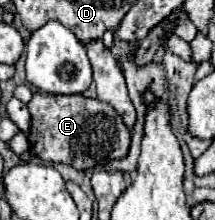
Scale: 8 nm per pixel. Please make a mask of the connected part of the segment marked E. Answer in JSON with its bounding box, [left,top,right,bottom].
[28,91,130,171]

